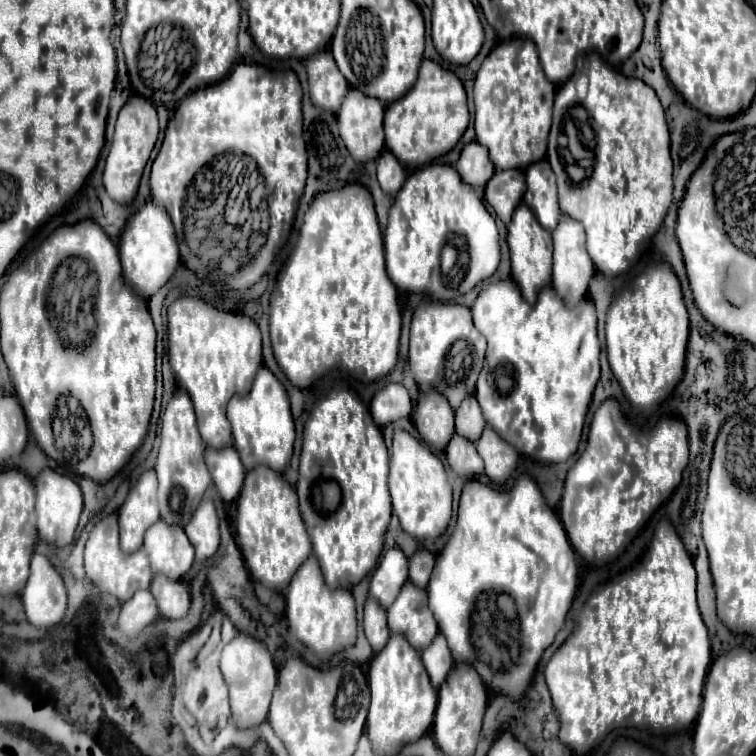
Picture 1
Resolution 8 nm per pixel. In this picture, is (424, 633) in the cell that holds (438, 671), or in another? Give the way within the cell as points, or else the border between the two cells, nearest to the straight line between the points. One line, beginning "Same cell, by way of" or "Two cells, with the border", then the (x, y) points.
Two cells, with the border (420, 653), (423, 652), (423, 650), (428, 649), (428, 647), (432, 645), (433, 640), (437, 637), (437, 634), (439, 632)

